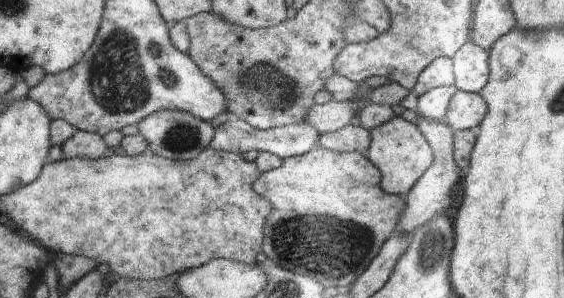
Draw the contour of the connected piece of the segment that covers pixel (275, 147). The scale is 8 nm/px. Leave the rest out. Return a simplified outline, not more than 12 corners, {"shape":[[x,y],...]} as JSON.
{"shape":[[232,113],[216,127],[217,151],[306,154],[320,135],[304,121],[260,130]]}

